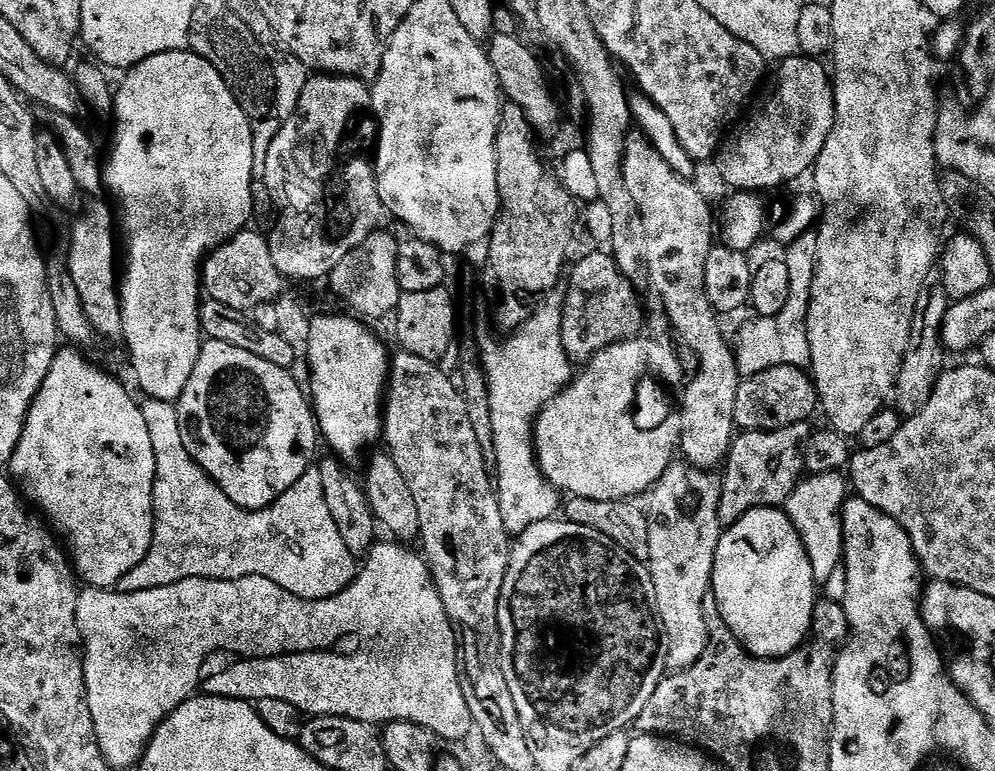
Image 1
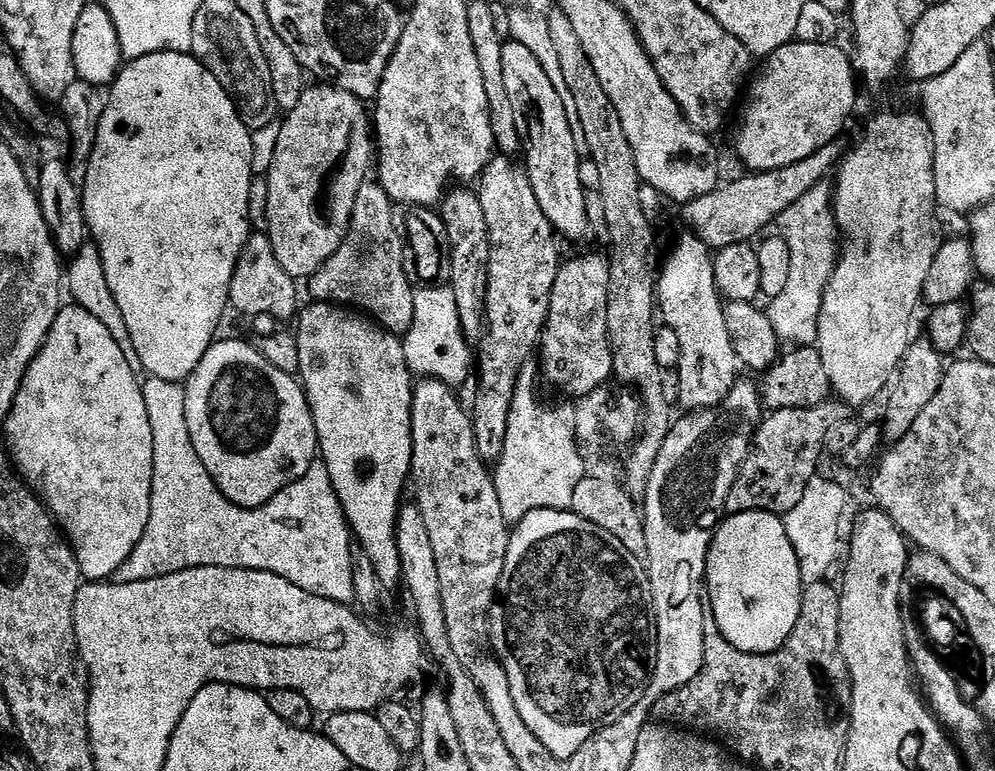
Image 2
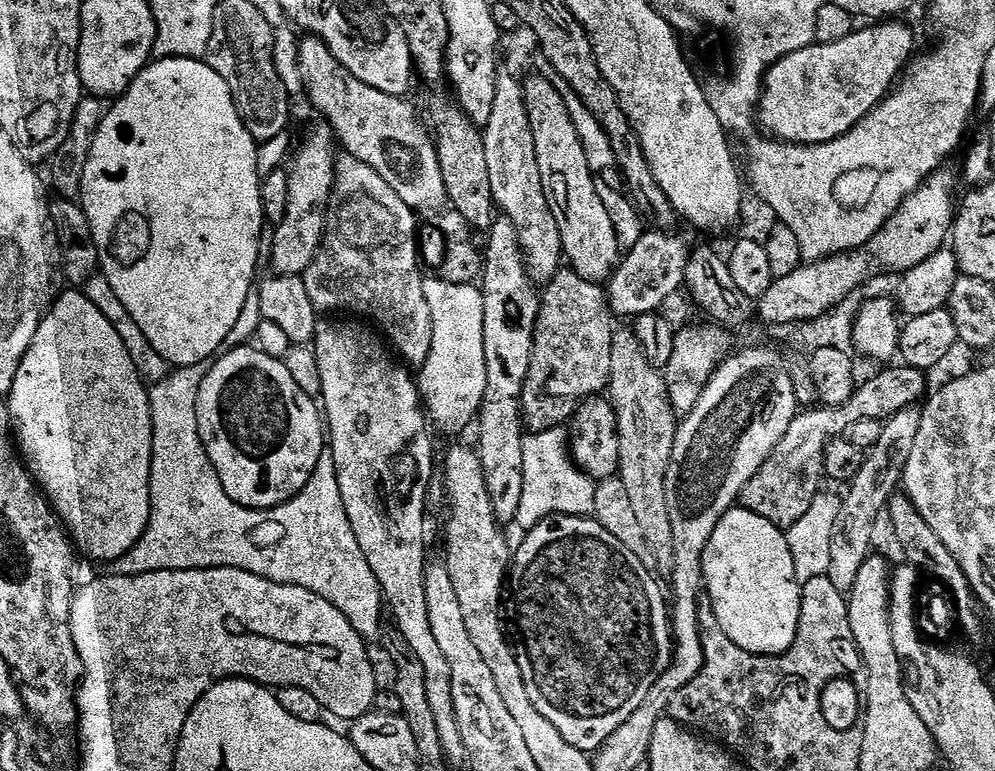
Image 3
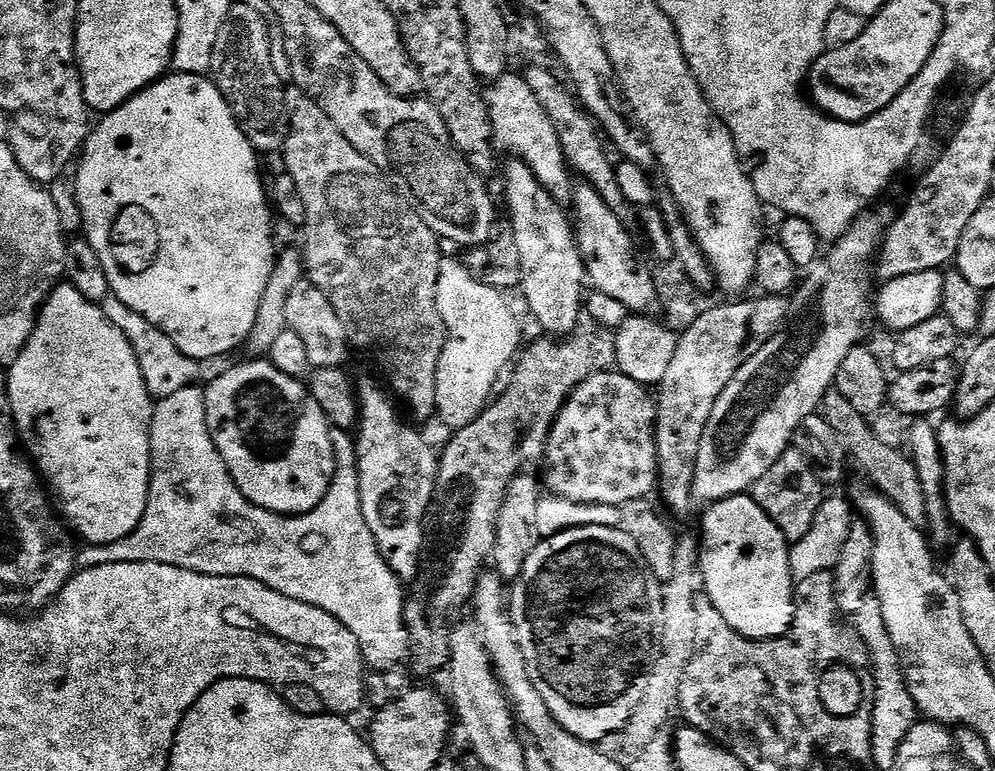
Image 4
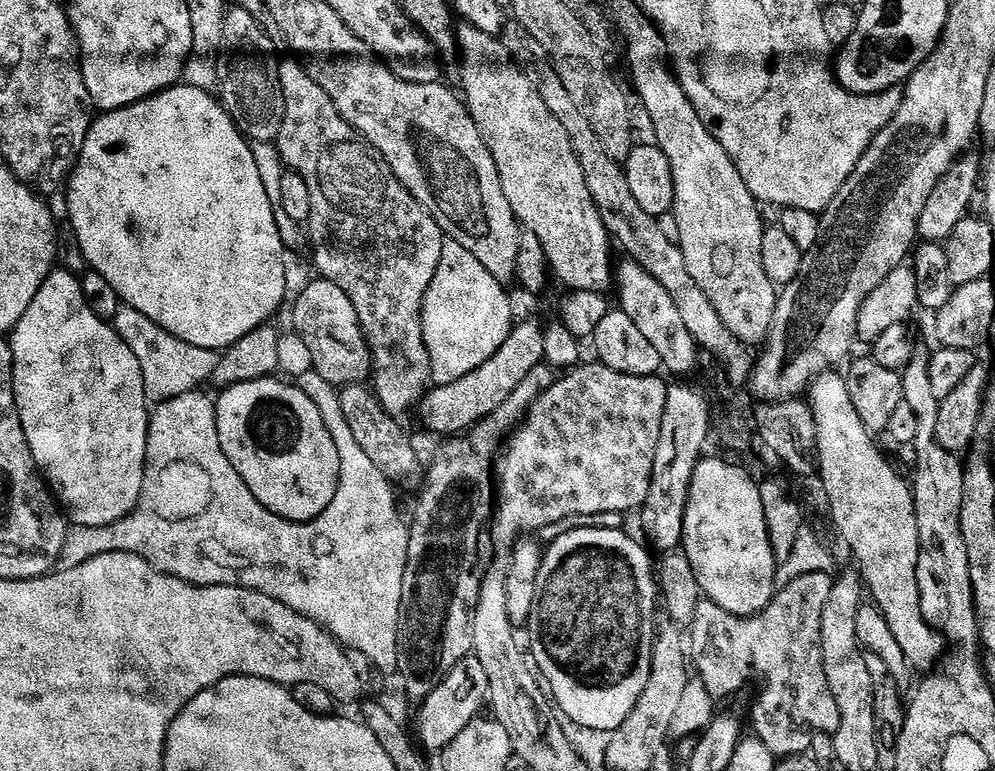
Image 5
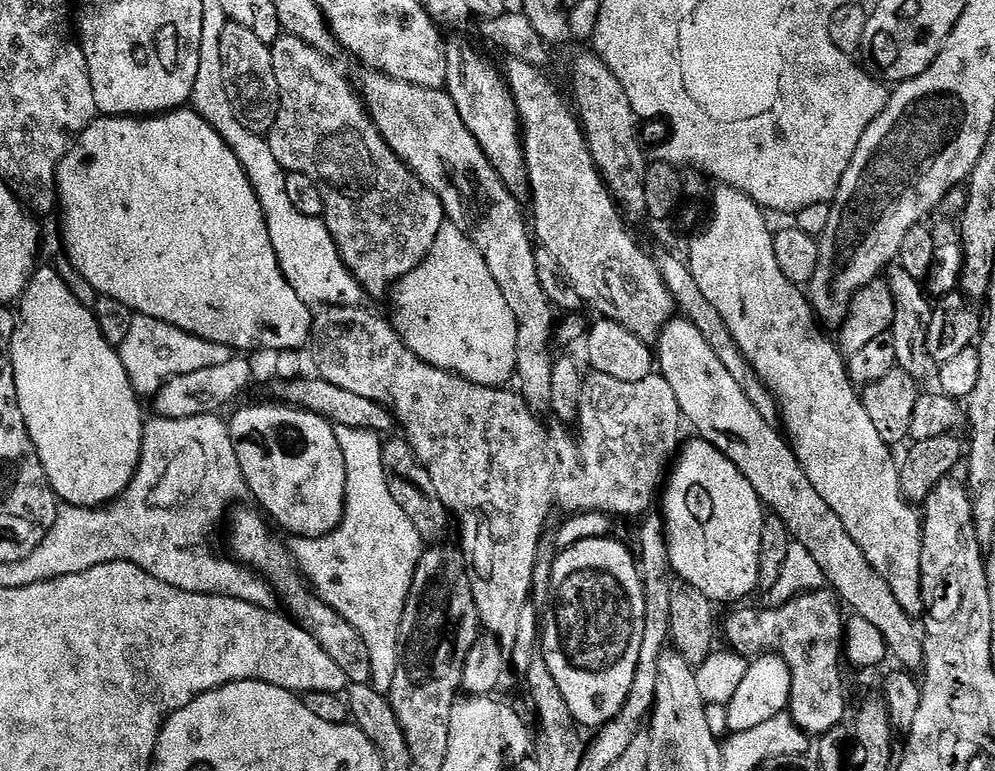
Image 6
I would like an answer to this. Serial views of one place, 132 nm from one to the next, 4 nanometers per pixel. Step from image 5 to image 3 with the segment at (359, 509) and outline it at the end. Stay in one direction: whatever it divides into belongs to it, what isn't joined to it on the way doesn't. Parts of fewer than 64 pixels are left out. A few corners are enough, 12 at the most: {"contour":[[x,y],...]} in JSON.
{"contour":[[204,364],[148,396],[148,525],[107,575],[237,568],[379,637],[378,578],[331,451],[277,508],[226,494]]}

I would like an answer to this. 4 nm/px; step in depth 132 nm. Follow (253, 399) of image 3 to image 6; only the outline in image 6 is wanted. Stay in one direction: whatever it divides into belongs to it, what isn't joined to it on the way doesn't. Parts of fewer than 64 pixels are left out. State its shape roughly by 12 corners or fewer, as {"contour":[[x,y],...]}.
{"contour":[[305,408],[230,419],[251,499],[296,538],[344,521],[336,429]]}

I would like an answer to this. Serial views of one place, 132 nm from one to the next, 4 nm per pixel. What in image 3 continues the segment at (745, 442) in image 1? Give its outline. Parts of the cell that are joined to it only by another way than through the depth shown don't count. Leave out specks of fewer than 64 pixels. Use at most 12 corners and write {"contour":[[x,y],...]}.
{"contour":[[919,368],[877,371],[845,404],[795,416],[740,491],[781,530],[813,511],[828,441],[925,397]]}

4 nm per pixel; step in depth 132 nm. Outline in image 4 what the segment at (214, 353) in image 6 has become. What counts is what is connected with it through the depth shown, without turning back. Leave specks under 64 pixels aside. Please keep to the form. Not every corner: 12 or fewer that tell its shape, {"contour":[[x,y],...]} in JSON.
{"contour":[[105,300],[132,344],[157,401],[201,383],[201,361],[182,354],[142,314]]}

